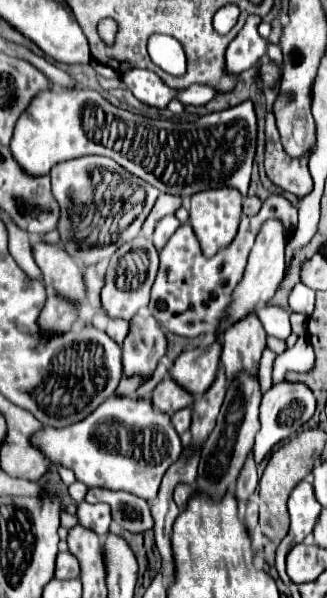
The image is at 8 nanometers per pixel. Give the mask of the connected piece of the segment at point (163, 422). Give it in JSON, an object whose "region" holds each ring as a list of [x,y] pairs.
{"region":[[[112,395],[76,425],[64,429],[42,427],[32,435],[30,443],[50,463],[72,469],[76,479],[86,487],[128,491],[146,501],[156,497],[162,475],[182,453],[182,443],[170,415],[154,411],[148,397],[132,399],[118,395]]]}

